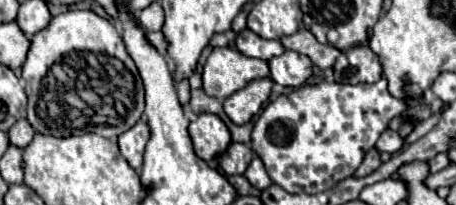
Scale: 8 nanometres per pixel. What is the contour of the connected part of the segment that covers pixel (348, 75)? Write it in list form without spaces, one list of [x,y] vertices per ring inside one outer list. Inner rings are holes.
[[[353,47],[341,53],[341,57],[333,65],[335,69],[335,81],[337,83],[375,83],[381,79],[381,61],[369,47]],[[343,61],[347,61],[347,67],[343,67]]]

